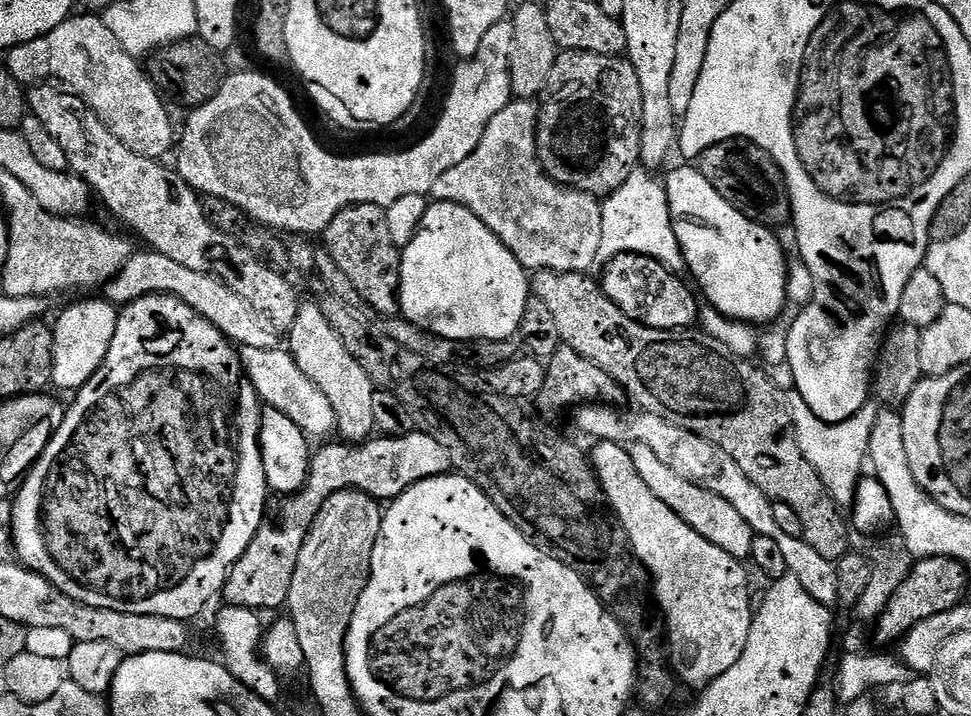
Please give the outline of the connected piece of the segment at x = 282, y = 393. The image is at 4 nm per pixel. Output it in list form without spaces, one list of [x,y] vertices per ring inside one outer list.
[[[277,346],[270,350],[254,350],[253,348],[240,348],[240,361],[244,363],[244,374],[254,386],[257,396],[267,407],[278,410],[304,431],[305,436],[328,436],[336,432],[336,415],[330,406],[330,400],[306,374],[297,366],[296,359],[291,351]]]

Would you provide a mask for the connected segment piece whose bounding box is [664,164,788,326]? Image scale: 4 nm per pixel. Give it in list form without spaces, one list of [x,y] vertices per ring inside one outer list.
[[[681,165],[669,172],[664,185],[685,269],[694,276],[697,289],[704,294],[709,307],[729,320],[754,326],[772,321],[788,304],[788,260],[784,258],[777,233],[734,209],[706,181],[699,167]]]

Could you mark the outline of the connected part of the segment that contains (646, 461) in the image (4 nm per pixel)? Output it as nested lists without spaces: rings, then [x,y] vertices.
[[[634,444],[631,445],[630,451],[634,470],[638,470],[638,474],[642,474],[642,482],[646,482],[646,486],[650,486],[650,490],[654,490],[654,494],[658,498],[662,498],[662,502],[666,502],[666,506],[670,506],[670,510],[674,510],[674,514],[678,514],[678,518],[682,518],[682,522],[686,522],[691,528],[698,530],[698,534],[702,534],[702,538],[714,542],[714,546],[722,546],[722,550],[726,550],[726,554],[730,554],[736,560],[744,562],[751,557],[754,534],[750,530],[750,526],[746,526],[746,518],[742,518],[742,514],[738,514],[738,510],[734,510],[734,506],[730,506],[730,502],[726,502],[726,498],[718,498],[718,494],[710,494],[706,490],[678,478],[673,472],[669,472],[666,466],[662,466],[662,462],[654,454],[654,450],[650,450],[650,446]]]

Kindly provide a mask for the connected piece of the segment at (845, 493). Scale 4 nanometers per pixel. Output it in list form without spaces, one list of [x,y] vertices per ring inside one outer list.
[[[792,390],[787,393],[786,399],[792,415],[792,427],[796,430],[796,441],[806,462],[810,462],[810,466],[814,466],[818,478],[822,478],[833,502],[841,509],[851,509],[856,486],[861,480],[863,468],[866,468],[870,430],[874,430],[877,405],[869,402],[864,404],[862,410],[858,410],[858,414],[854,414],[849,420],[843,420],[840,424],[827,424],[822,422],[822,418],[813,414],[810,406],[806,406],[802,394]]]

